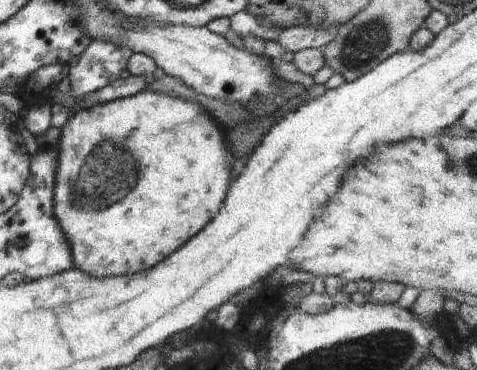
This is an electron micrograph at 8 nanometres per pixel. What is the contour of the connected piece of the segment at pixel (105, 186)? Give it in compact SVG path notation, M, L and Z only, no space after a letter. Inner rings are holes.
M142 90L131 97L114 99L99 105L94 104L90 108L78 109L62 125L54 184L54 216L60 230L64 232L70 243L73 267L96 278L124 276L125 274L136 274L142 270L150 270L160 260L164 260L166 256L170 256L172 252L184 246L218 214L224 204L228 186L230 186L232 162L234 161L228 134L216 124L216 119L213 119L206 108L196 100L185 101L179 97L166 96L163 92Z

